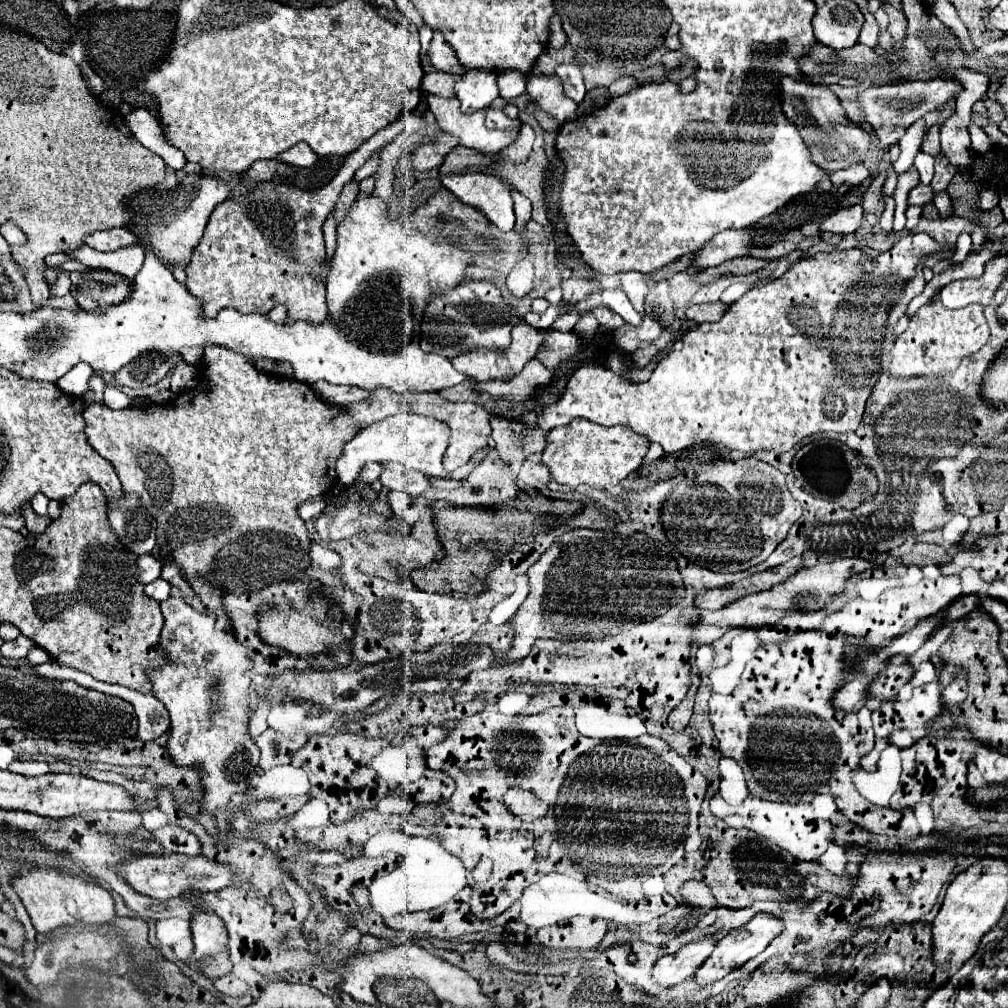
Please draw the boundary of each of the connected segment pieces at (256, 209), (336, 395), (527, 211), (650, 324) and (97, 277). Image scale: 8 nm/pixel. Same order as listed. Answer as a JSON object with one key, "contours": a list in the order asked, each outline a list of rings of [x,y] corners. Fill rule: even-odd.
{"contours":[[[[421,111],[395,119],[393,123],[389,123],[387,127],[377,131],[371,139],[367,139],[355,153],[347,155],[339,173],[331,179],[331,183],[327,183],[321,189],[309,191],[309,189],[301,189],[301,187],[281,183],[281,181],[267,181],[267,183],[257,185],[253,191],[247,191],[243,197],[233,197],[233,199],[227,199],[221,205],[217,205],[209,217],[209,225],[207,225],[207,231],[203,235],[201,243],[195,247],[193,257],[191,257],[189,265],[185,267],[185,271],[187,271],[185,287],[191,291],[191,295],[201,299],[205,315],[217,315],[225,307],[233,307],[245,315],[247,313],[269,313],[275,305],[285,303],[289,307],[289,317],[303,319],[309,323],[321,323],[327,315],[325,285],[323,285],[323,281],[319,281],[323,267],[325,267],[325,263],[323,263],[325,245],[323,245],[323,233],[321,233],[323,221],[335,209],[335,201],[339,199],[343,185],[355,177],[355,171],[369,159],[369,155],[375,149],[391,143],[401,131],[419,133],[425,125],[427,125],[427,121]]],[[[327,381],[313,383],[311,387],[313,387],[313,391],[317,393],[319,399],[327,401],[331,405],[349,405],[349,403],[363,401],[367,397],[367,393],[363,393],[363,389],[359,389],[359,387],[333,385],[333,383],[327,383]]],[[[511,191],[511,197],[513,197],[513,203],[515,203],[515,217],[517,217],[515,233],[523,235],[523,233],[527,233],[525,225],[531,219],[531,201],[519,191]]],[[[645,315],[645,317],[643,317],[643,325],[637,327],[637,335],[639,335],[641,341],[653,341],[653,339],[657,339],[661,333],[663,333],[661,321],[651,319],[649,315]]],[[[95,269],[89,273],[71,273],[71,293],[77,293],[77,303],[85,311],[111,307],[129,295],[129,283],[123,275]]]]}

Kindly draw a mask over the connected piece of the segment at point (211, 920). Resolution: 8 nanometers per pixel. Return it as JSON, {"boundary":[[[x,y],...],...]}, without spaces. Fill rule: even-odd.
{"boundary":[[[199,911],[191,919],[195,959],[203,959],[219,953],[227,943],[227,931],[223,921],[211,911]]]}

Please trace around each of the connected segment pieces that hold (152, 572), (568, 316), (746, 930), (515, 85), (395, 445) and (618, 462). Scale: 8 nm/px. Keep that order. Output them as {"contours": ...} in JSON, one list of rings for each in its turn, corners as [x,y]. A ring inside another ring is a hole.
{"contours":[[[[151,553],[141,555],[141,557],[137,559],[137,565],[139,565],[139,569],[141,569],[141,577],[139,577],[141,583],[151,583],[151,581],[155,581],[155,579],[161,575],[161,569],[163,569],[163,563],[161,563],[159,559],[155,559]]],[[[565,313],[565,315],[561,315],[555,323],[553,323],[553,327],[561,327],[561,329],[573,329],[575,327],[575,323],[577,323],[577,319],[579,319],[579,313]]],[[[759,913],[759,915],[755,915],[749,923],[745,923],[745,925],[739,927],[737,931],[729,933],[727,937],[723,937],[723,939],[717,943],[715,951],[705,959],[705,963],[703,963],[703,965],[699,967],[699,971],[695,973],[699,985],[709,985],[709,983],[725,977],[731,969],[737,969],[737,967],[741,967],[745,961],[749,961],[751,957],[759,955],[759,953],[769,945],[769,941],[775,939],[775,937],[783,931],[783,927],[785,927],[785,923],[783,923],[781,917],[777,917],[777,915],[773,915],[773,913]]],[[[503,69],[503,71],[497,73],[497,85],[499,85],[499,95],[503,99],[511,99],[511,97],[517,97],[517,95],[525,93],[527,77],[519,71]]],[[[397,415],[395,419],[387,417],[379,423],[373,423],[367,429],[359,431],[355,435],[355,439],[351,439],[345,445],[345,451],[337,461],[337,477],[343,485],[349,485],[357,479],[361,467],[371,461],[377,461],[377,463],[395,461],[395,463],[403,463],[411,469],[417,469],[425,475],[443,477],[445,471],[441,467],[441,457],[443,457],[443,451],[447,449],[447,439],[449,439],[447,425],[439,423],[439,419],[421,417],[421,415]]],[[[575,419],[565,427],[551,429],[547,433],[547,445],[543,451],[543,465],[549,469],[551,477],[563,485],[589,485],[597,489],[607,489],[609,485],[619,485],[631,471],[643,465],[649,451],[649,439],[635,435],[631,427],[615,425],[603,427],[587,419]]]]}

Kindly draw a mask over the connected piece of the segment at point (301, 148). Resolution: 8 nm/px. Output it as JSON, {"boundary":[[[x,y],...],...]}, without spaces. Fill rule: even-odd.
{"boundary":[[[297,143],[291,149],[287,149],[285,153],[281,153],[277,159],[285,161],[289,165],[297,165],[297,167],[311,167],[317,161],[317,153],[307,143]]]}

